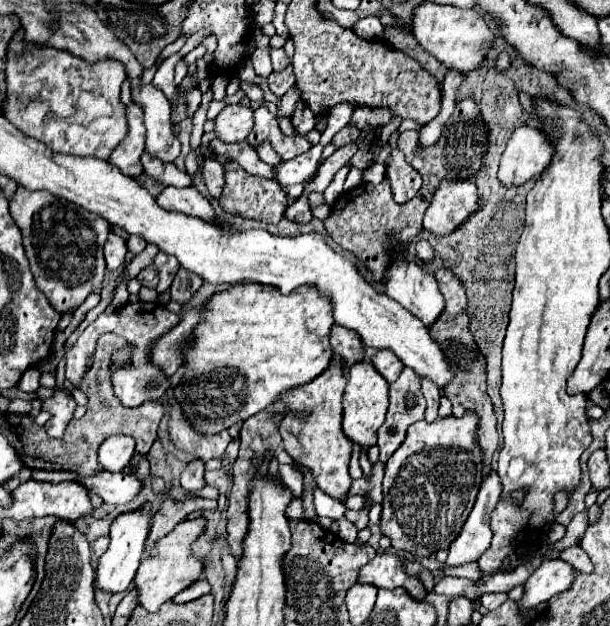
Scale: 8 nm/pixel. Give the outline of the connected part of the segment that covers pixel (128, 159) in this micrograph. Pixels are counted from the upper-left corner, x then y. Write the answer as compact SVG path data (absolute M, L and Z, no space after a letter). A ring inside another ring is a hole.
M137 103L127 105L127 123L129 123L129 133L123 139L123 143L119 143L119 147L115 147L109 161L113 165L117 165L123 171L123 175L137 177L139 173L143 173L141 155L145 151L145 125L143 125L143 107L141 105L137 105Z

